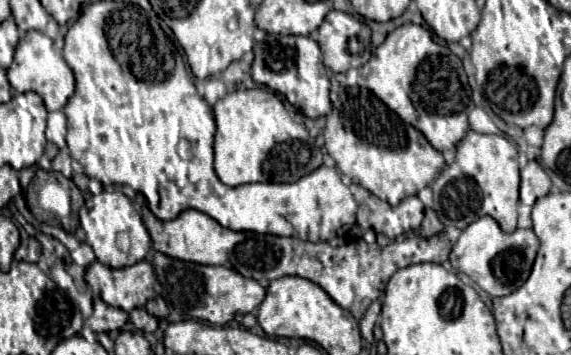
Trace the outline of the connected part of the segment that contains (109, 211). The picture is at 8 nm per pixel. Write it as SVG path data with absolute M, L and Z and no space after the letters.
M103 190L101 194L87 198L79 210L79 220L87 236L85 242L93 248L97 260L109 268L131 266L143 260L152 247L141 215L134 209L132 201L119 190Z

